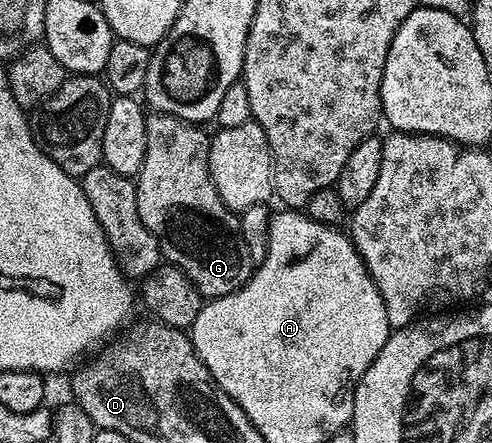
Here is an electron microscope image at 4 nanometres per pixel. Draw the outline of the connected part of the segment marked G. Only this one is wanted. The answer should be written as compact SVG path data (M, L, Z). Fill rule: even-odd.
M150 113L146 116L148 145L144 153L144 165L138 170L138 212L140 221L158 238L165 262L178 267L196 285L207 300L219 299L240 290L252 274L250 254L242 240L240 219L224 205L220 193L210 176L210 141L207 132L193 123L183 123L171 115Z

